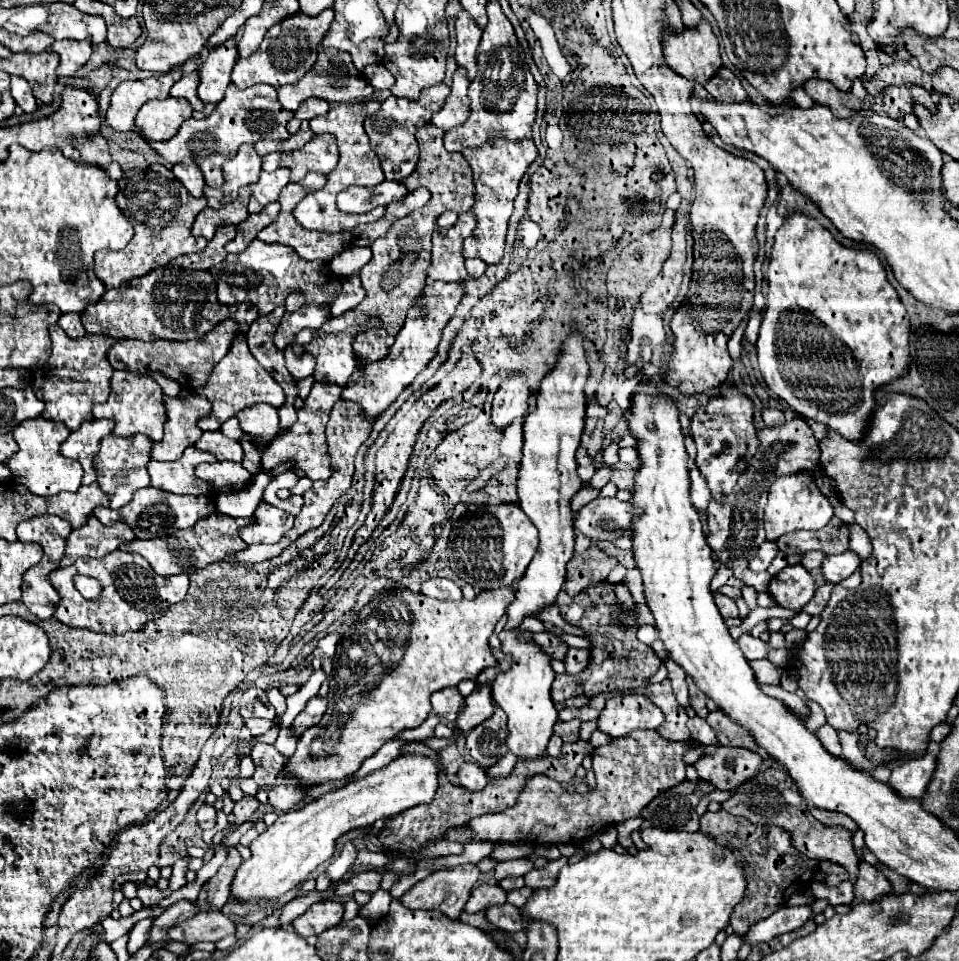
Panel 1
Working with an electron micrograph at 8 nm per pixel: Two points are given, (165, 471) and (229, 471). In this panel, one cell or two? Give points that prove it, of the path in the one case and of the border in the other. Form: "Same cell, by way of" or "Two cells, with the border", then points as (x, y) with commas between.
Two cells, with the border (206, 484), (204, 481), (202, 481), (202, 479), (198, 479), (198, 476), (195, 474), (195, 468), (197, 468), (199, 464), (213, 463), (216, 461)

